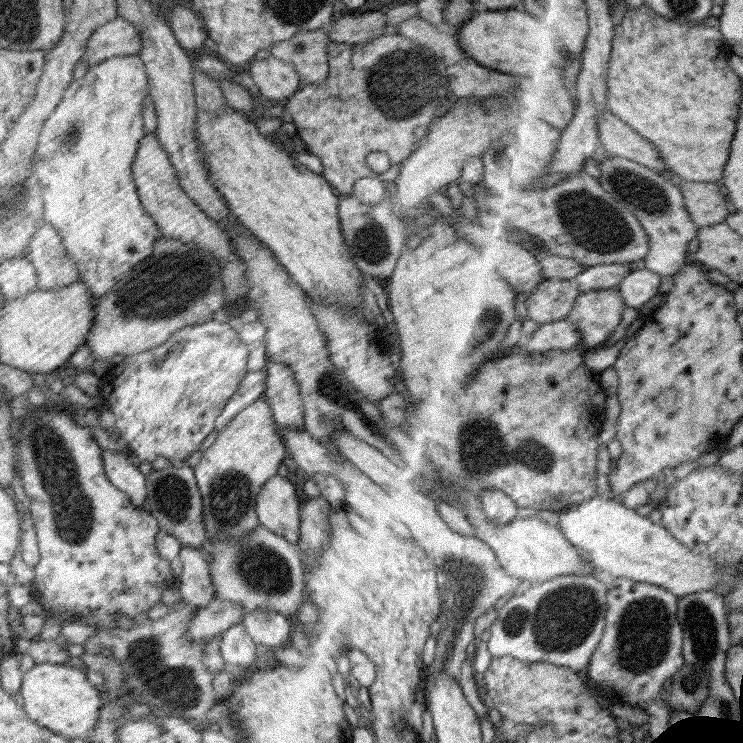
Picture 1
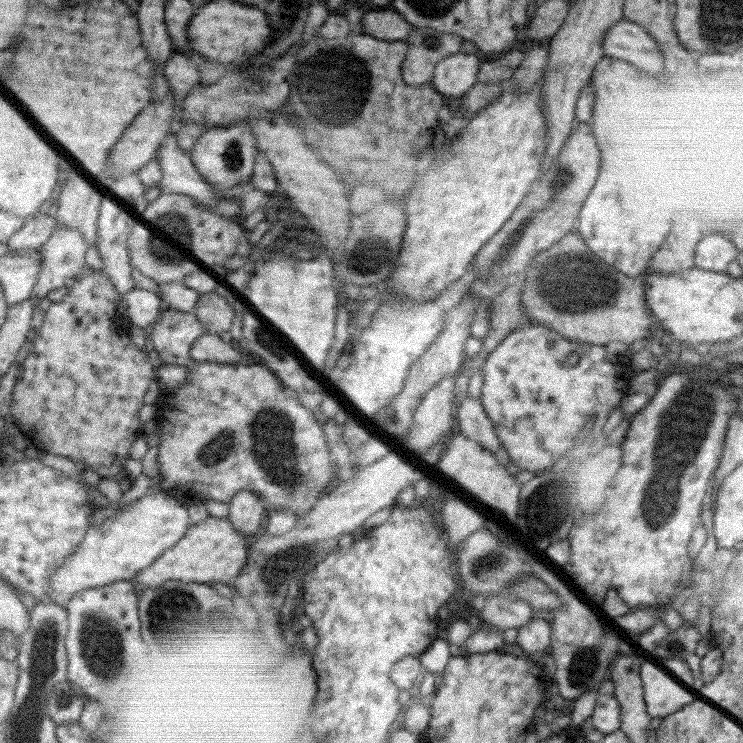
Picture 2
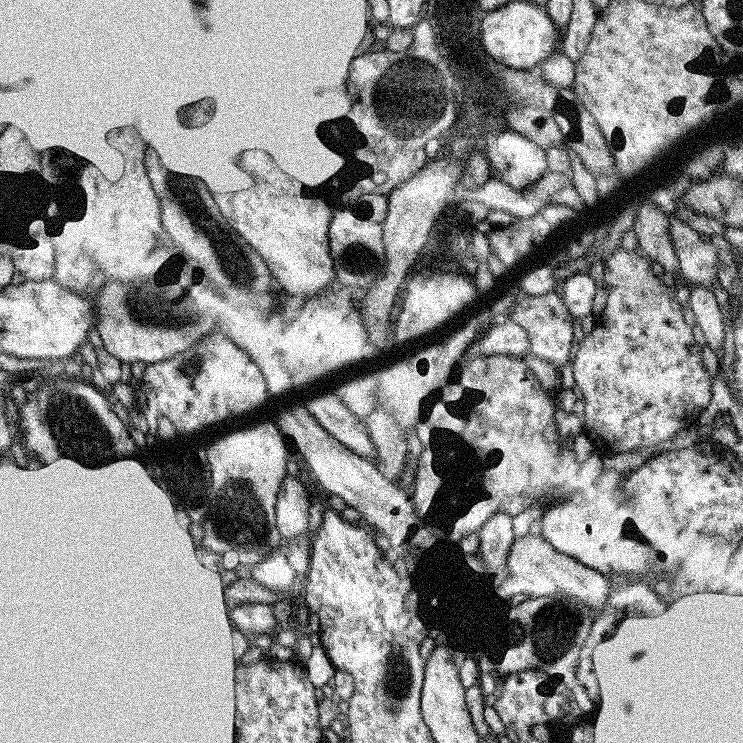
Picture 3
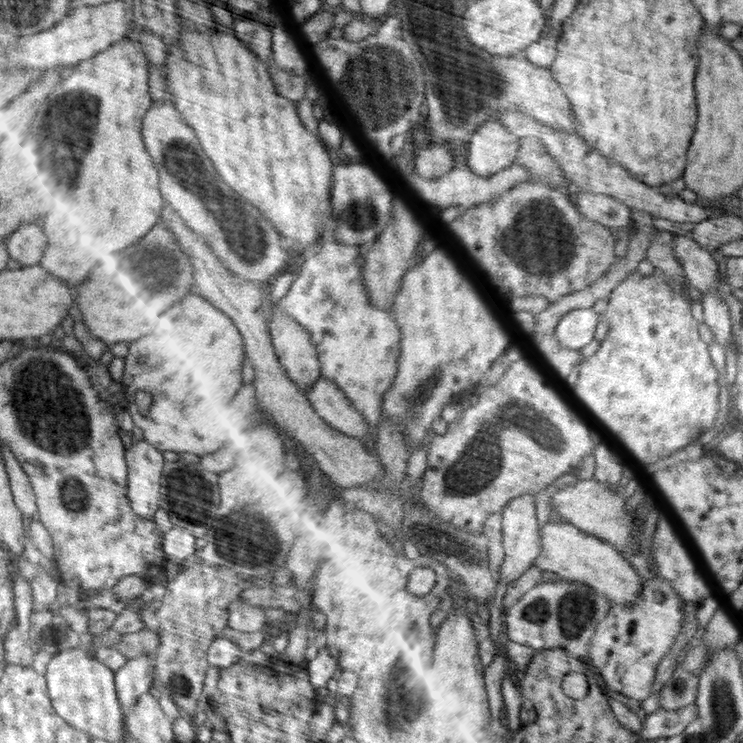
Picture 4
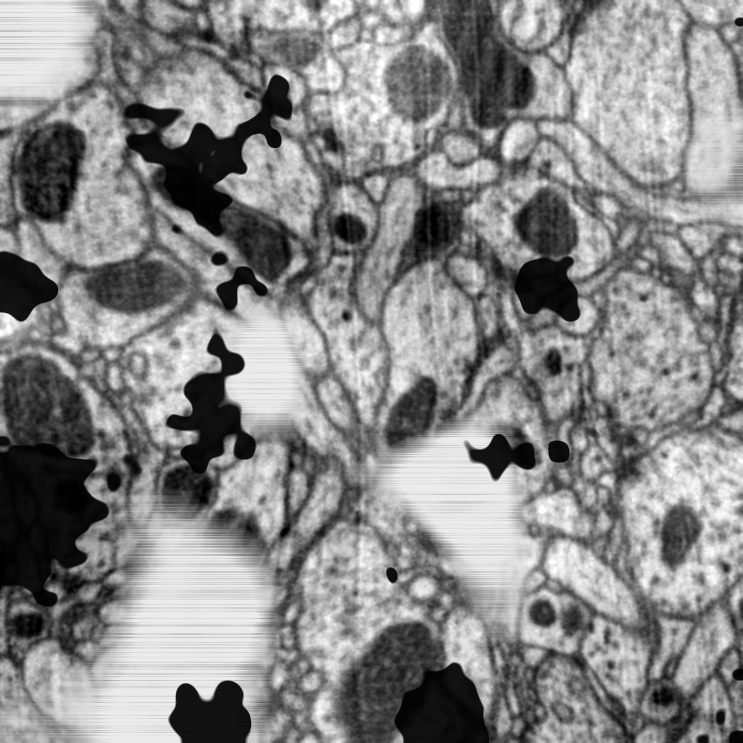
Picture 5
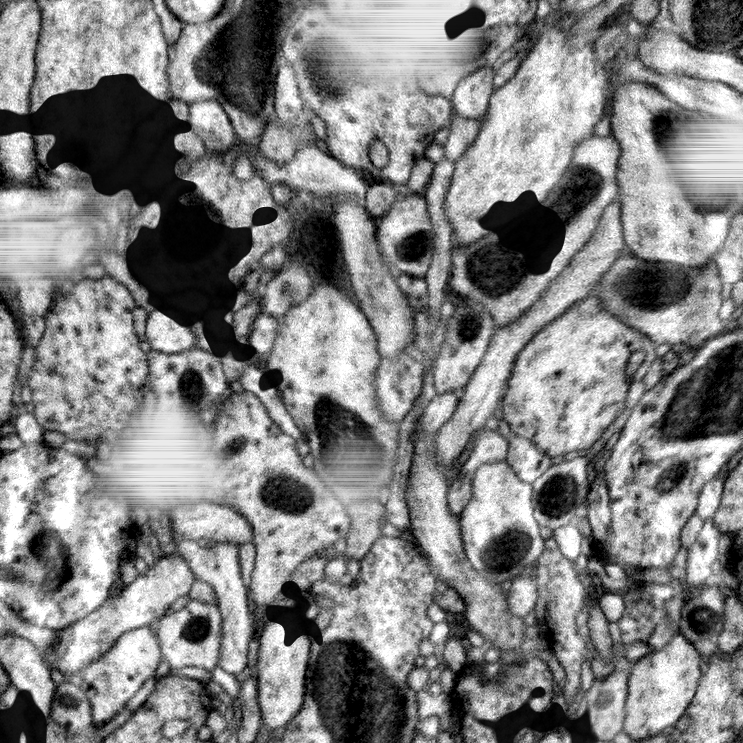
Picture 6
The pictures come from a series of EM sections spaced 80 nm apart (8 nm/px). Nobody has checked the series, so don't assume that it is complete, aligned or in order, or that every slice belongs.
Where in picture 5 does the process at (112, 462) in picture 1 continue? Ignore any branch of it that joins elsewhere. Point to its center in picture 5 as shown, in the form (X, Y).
(148, 464)

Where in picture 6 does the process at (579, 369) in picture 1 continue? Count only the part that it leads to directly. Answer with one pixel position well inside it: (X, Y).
(247, 461)

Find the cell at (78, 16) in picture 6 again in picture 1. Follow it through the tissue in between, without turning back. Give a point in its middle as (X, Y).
(673, 93)

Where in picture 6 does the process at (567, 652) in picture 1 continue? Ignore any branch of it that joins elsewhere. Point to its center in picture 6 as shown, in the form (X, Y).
(190, 638)

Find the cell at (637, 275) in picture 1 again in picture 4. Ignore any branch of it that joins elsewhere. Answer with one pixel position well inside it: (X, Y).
(577, 329)

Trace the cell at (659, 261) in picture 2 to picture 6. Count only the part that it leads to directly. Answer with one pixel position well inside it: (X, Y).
(742, 256)

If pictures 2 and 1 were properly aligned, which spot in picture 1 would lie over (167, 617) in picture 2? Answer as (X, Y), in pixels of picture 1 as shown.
(571, 613)

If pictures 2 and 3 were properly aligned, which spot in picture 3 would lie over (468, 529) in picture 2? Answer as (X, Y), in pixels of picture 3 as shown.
(292, 541)

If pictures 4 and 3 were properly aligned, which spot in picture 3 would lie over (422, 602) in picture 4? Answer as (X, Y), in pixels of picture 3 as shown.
(411, 622)

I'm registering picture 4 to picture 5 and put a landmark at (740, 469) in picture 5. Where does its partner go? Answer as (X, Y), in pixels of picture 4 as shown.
(736, 494)

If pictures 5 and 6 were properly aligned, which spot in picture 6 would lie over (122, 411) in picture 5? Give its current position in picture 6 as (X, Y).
(637, 404)

